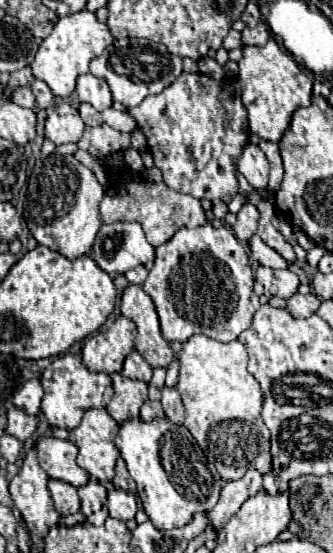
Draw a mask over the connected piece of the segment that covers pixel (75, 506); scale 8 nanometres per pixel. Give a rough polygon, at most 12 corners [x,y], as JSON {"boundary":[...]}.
{"boundary":[[48,482],[58,514],[80,510],[78,490],[66,482]]}

